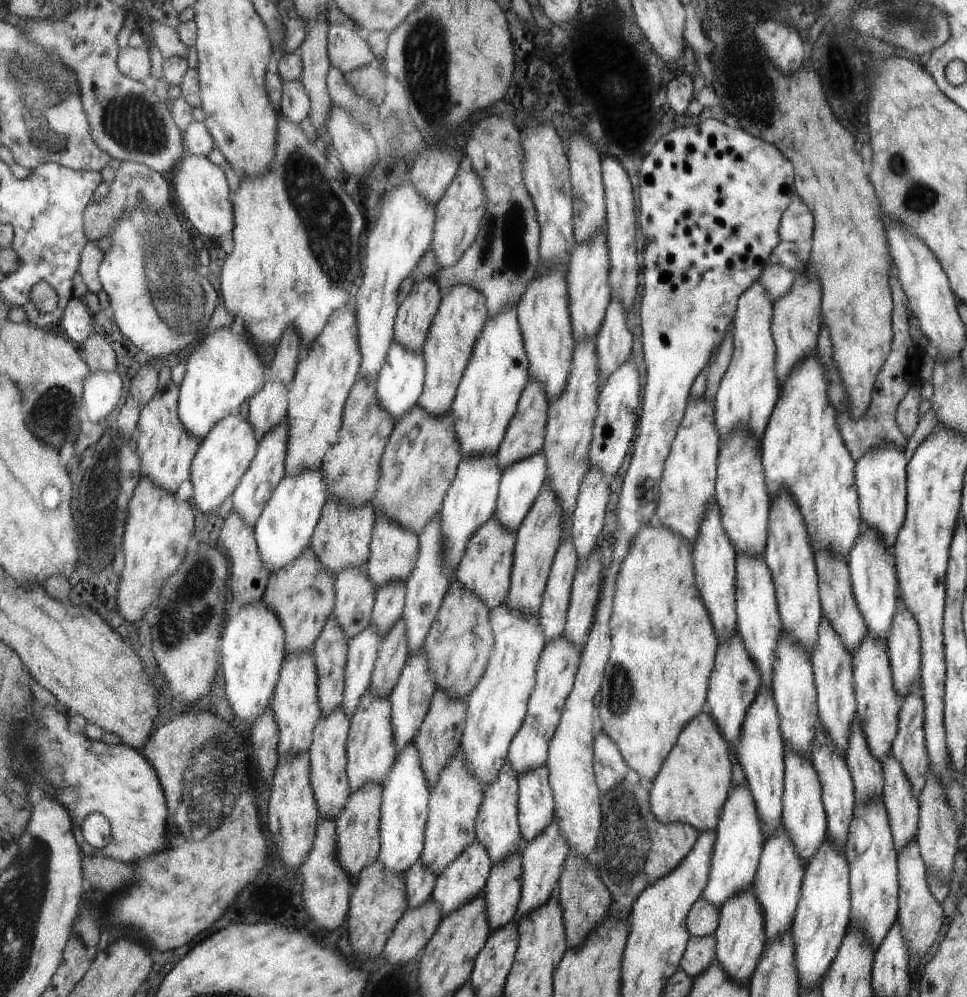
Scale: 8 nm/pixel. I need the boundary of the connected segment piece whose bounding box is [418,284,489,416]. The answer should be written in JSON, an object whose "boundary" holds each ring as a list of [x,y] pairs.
{"boundary":[[[454,284],[443,295],[437,316],[434,316],[432,327],[429,329],[429,338],[422,350],[426,362],[426,374],[425,388],[418,406],[430,416],[444,416],[444,412],[451,410],[457,387],[464,378],[478,336],[481,336],[488,318],[489,308],[486,298],[476,288],[468,284]]]}

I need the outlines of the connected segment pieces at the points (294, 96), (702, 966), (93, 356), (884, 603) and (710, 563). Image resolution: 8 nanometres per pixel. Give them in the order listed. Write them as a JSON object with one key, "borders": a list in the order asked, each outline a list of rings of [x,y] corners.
{"borders":[[[[285,81],[282,88],[280,113],[298,124],[310,116],[310,100],[303,82]]],[[[714,935],[707,937],[691,936],[688,949],[681,960],[680,970],[689,977],[702,975],[706,968],[716,961],[717,940]]],[[[94,330],[90,340],[86,340],[86,344],[82,347],[83,354],[86,355],[86,360],[89,360],[93,372],[117,370],[119,360],[116,349],[104,334]]],[[[866,522],[861,524],[861,532],[854,547],[847,555],[849,561],[850,580],[853,581],[854,598],[858,608],[862,610],[868,631],[872,636],[887,642],[886,636],[892,626],[892,618],[896,614],[900,599],[900,581],[898,580],[897,561],[894,559],[894,548],[888,546],[886,538],[880,530],[870,528]]],[[[716,499],[706,508],[692,550],[694,572],[698,572],[698,588],[702,588],[702,600],[706,600],[710,616],[714,616],[714,628],[718,628],[718,642],[724,642],[736,632],[737,572],[734,572],[736,552],[733,541],[726,536],[721,509]]]]}

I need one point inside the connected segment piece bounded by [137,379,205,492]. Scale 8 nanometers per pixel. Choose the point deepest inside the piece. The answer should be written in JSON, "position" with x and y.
{"position":[167,449]}

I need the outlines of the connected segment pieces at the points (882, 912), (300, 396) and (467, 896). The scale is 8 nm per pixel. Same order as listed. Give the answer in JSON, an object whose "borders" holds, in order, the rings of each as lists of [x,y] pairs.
{"borders":[[[[881,798],[876,800],[868,800],[864,804],[858,804],[858,812],[853,813],[853,820],[850,820],[848,826],[848,840],[845,844],[845,854],[849,862],[849,890],[852,898],[852,907],[850,909],[850,931],[858,930],[864,934],[872,947],[877,949],[888,930],[897,922],[899,909],[899,882],[898,882],[898,846],[894,844],[893,830],[890,828],[888,812]]],[[[352,298],[350,308],[340,308],[329,317],[322,340],[312,344],[308,354],[300,358],[294,380],[290,382],[288,428],[289,454],[285,460],[285,476],[294,476],[308,468],[318,468],[326,450],[338,442],[345,404],[360,378],[362,356],[358,340],[358,318]]],[[[478,842],[470,844],[453,864],[437,875],[430,900],[440,906],[443,916],[448,916],[483,892],[493,863],[486,848]]]]}

